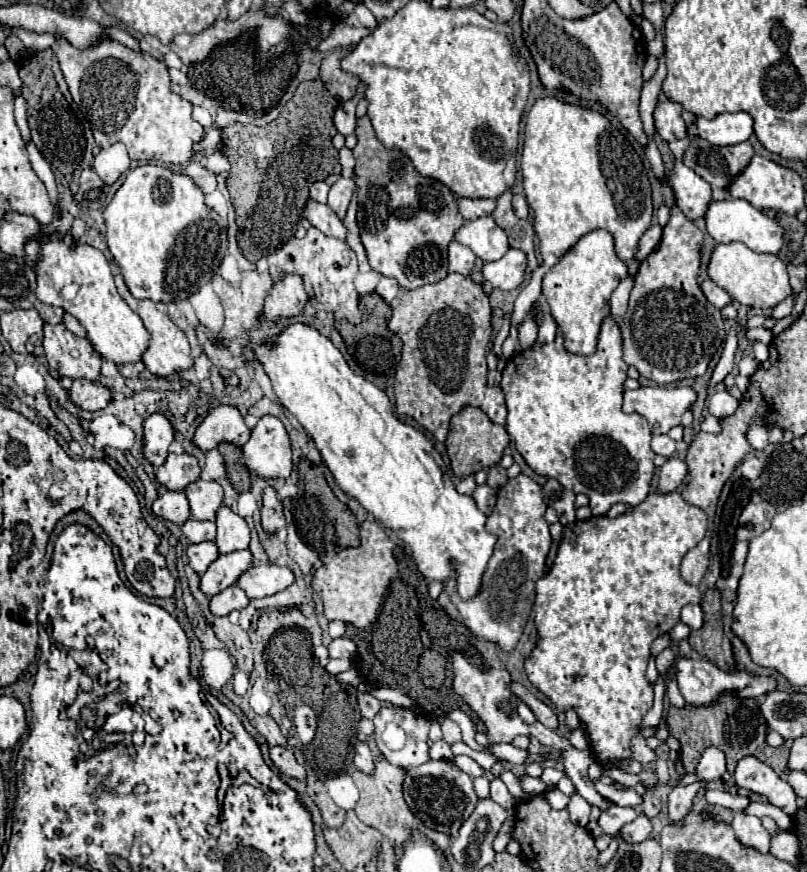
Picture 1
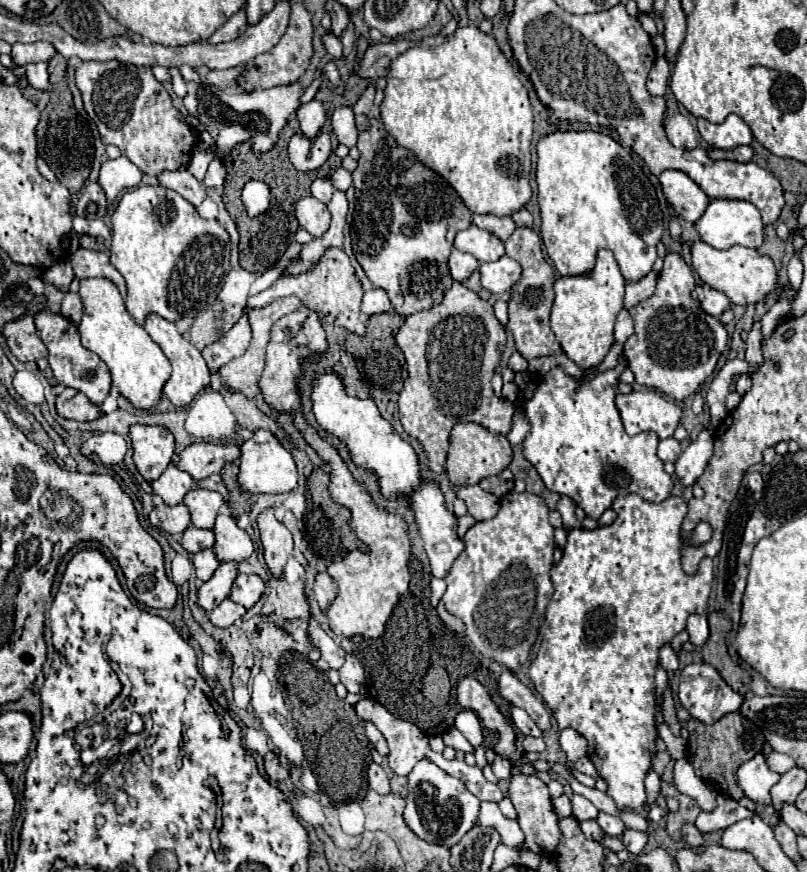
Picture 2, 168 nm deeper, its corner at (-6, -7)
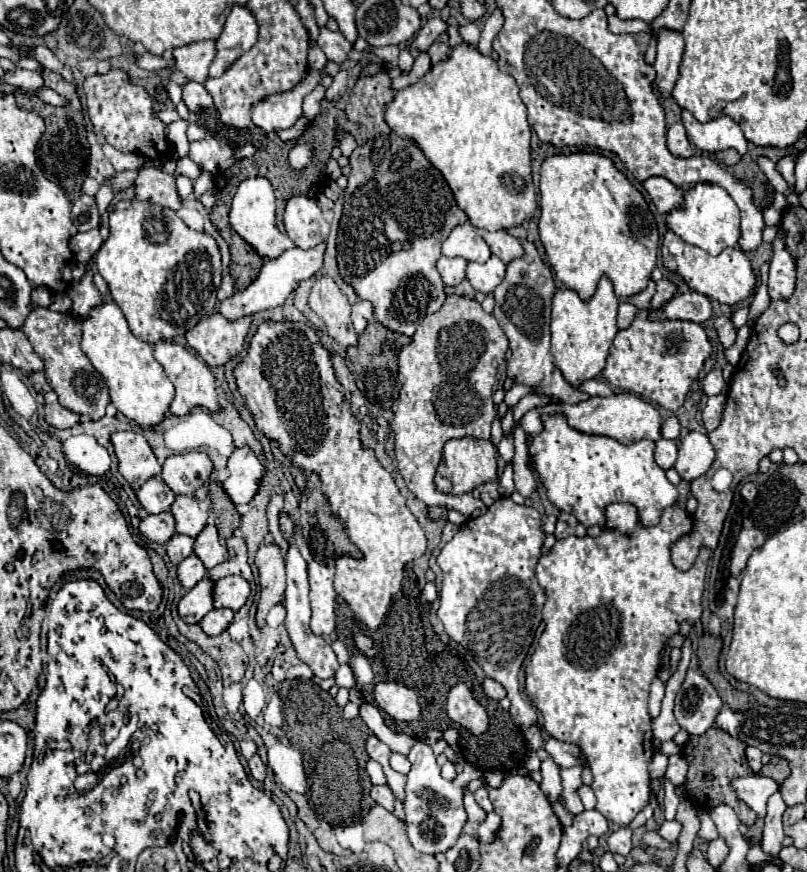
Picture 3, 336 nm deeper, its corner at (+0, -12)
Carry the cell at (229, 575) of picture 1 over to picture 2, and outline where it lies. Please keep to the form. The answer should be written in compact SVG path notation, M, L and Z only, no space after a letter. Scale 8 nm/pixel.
M222 562L214 572L214 576L198 588L198 604L206 612L212 612L228 596L228 590L232 590L232 582L236 580L236 576L238 576L238 564Z

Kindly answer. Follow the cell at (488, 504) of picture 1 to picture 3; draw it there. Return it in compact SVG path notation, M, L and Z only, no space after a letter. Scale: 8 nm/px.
M460 295L446 297L446 303L442 305L440 311L424 317L424 321L418 325L412 337L412 343L400 351L398 381L402 383L402 387L400 387L394 419L390 421L392 431L396 435L394 453L398 461L398 471L404 477L408 489L426 505L444 505L464 513L468 519L474 519L486 513L486 505L480 499L474 499L471 493L460 495L438 493L434 487L434 473L438 469L446 441L462 439L462 437L490 439L490 425L496 417L494 403L490 397L494 391L498 365L504 361L506 351L508 351L508 339L504 331L500 329L498 321L494 319L494 315L486 313L478 301L466 299Z

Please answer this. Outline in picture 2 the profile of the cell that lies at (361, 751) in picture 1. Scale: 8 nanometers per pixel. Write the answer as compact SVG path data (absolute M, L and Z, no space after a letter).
M370 764L368 766L368 784L372 790L376 790L378 794L388 794L390 792L390 784L388 784L388 776L384 774L380 764Z

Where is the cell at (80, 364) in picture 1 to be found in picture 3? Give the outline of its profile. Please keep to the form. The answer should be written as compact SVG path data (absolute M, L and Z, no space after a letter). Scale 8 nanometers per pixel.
M36 307L28 315L26 323L22 325L22 331L26 333L34 351L42 357L42 361L46 365L46 369L44 369L46 381L56 391L62 407L66 407L78 415L86 415L92 421L102 419L106 413L106 407L110 403L108 385L80 349L80 339L82 339L80 321L74 319L70 313L54 313L50 309Z

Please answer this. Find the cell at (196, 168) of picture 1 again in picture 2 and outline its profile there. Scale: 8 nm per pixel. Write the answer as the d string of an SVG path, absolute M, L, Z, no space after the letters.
M182 170L182 172L164 172L164 174L158 176L158 180L160 180L162 186L182 194L194 206L200 206L208 198L204 184L200 180L196 180L188 170Z

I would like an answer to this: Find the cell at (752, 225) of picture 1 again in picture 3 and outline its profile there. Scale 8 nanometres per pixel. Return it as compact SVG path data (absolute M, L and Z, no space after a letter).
M694 183L690 189L686 189L682 207L670 211L666 215L666 223L680 239L704 249L710 255L718 255L726 247L738 247L740 211L732 197L716 183Z

